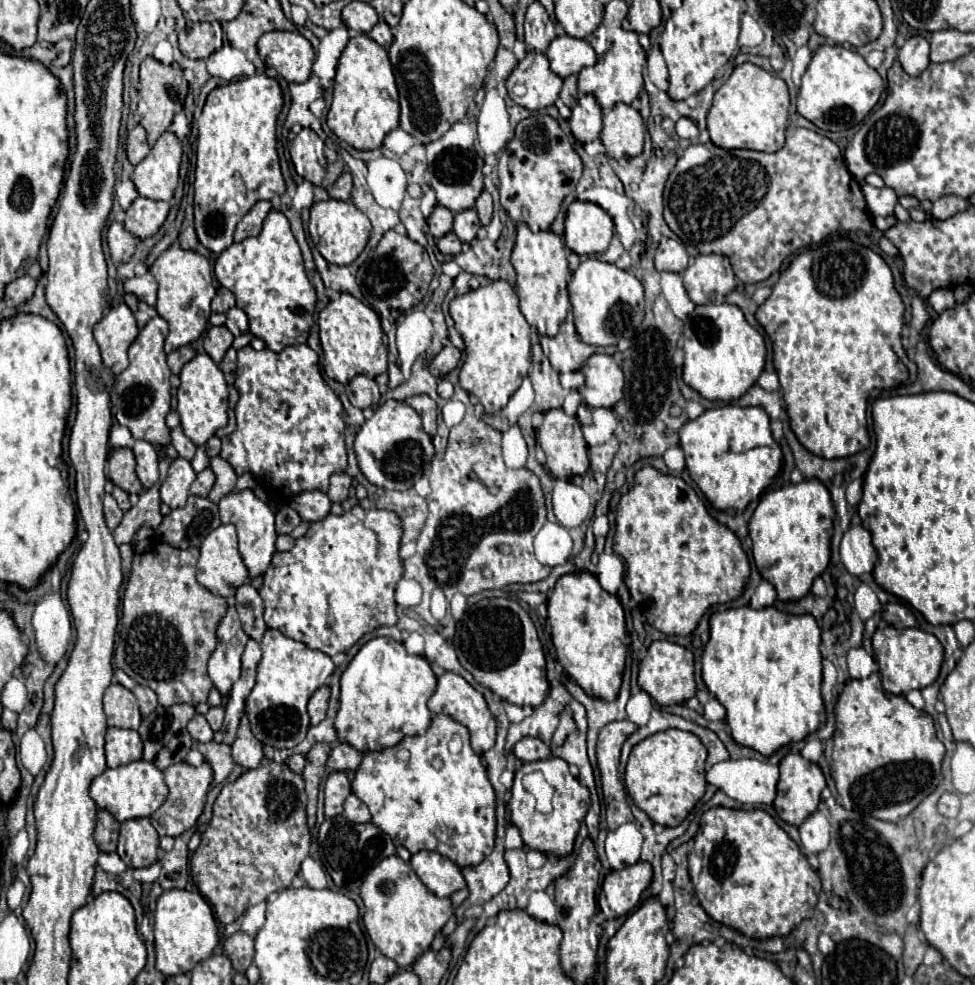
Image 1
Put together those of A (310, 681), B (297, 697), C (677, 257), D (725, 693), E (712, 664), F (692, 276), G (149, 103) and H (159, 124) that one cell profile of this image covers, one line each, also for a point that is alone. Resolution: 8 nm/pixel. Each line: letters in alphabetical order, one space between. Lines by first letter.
A B
C
D E
F
G H

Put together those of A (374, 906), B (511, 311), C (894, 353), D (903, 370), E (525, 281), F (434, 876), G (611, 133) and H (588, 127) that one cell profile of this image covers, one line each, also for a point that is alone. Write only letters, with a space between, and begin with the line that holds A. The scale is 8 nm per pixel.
A
B
C D
E
F
G
H

